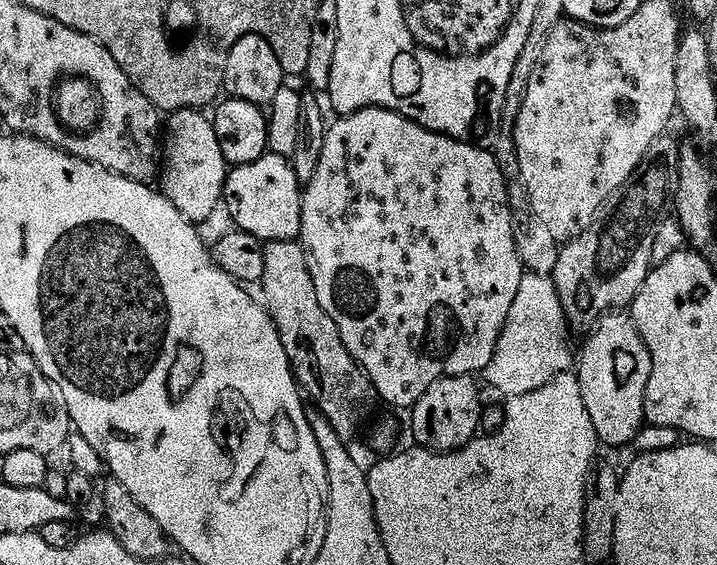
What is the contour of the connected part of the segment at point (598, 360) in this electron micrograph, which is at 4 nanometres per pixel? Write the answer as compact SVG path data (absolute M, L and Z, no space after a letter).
M624 314L601 316L590 335L584 353L578 356L582 402L590 410L597 441L603 447L605 444L608 448L628 448L646 427L644 403L652 373L650 350L642 342L635 324Z

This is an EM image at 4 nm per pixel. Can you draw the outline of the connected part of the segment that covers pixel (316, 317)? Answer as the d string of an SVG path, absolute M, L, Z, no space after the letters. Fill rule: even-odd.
M273 240L265 243L264 253L266 254L266 270L262 274L262 278L259 282L259 287L261 289L264 288L264 300L262 299L262 304L268 315L272 317L272 320L276 324L278 334L282 338L282 346L288 355L288 362L292 369L293 377L297 385L306 393L307 399L309 396L310 399L317 400L317 402L320 403L319 415L328 421L329 426L336 432L336 437L345 442L351 441L351 436L360 428L360 415L362 415L372 403L377 403L376 387L368 381L368 375L360 369L355 358L346 350L346 346L342 342L342 334L338 334L338 326L334 326L334 318L330 318L330 314L326 314L326 310L322 310L322 302L318 302L318 290L314 290L314 278L310 274L308 256L304 252L304 245L296 240Z

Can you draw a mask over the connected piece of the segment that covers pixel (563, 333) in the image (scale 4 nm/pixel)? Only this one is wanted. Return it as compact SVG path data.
M528 272L522 278L522 286L518 286L514 306L510 306L506 326L498 338L490 366L482 373L483 379L488 379L489 386L497 388L504 398L511 398L530 394L549 384L555 376L572 372L574 352L572 356L572 340L568 332L568 315L564 313L552 277Z

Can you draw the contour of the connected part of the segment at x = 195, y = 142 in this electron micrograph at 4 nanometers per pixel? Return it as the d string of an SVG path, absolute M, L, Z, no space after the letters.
M200 110L186 112L173 112L167 117L166 131L162 136L162 191L173 206L183 216L197 218L196 216L208 216L217 207L221 207L224 198L224 184L228 180L230 165L224 159L222 146L218 146L218 134L214 130L212 120L204 117Z

